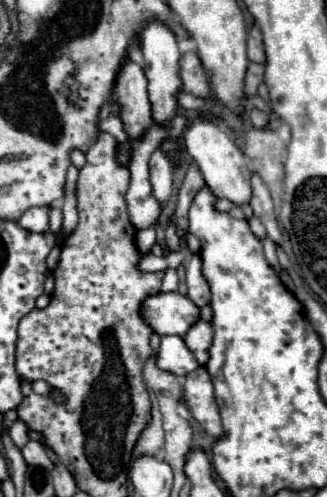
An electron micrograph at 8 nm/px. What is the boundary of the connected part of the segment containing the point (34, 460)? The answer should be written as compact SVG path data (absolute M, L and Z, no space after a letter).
M30 440L30 442L22 448L22 456L24 456L24 460L26 460L30 466L38 466L38 468L44 468L44 470L48 470L48 472L54 468L54 464L50 462L50 458L46 456L44 446L42 446L40 442L36 442L36 440Z

